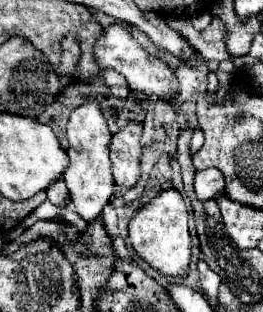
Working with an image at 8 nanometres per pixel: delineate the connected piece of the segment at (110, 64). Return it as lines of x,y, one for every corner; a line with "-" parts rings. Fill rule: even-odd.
114,23
114,25
104,27
102,37
98,37
94,43
94,59
100,65
100,69
118,71
128,81
130,91
142,91
142,93
156,95
156,97
172,97
178,91
174,71
164,61
160,61
158,57
142,49
124,25

